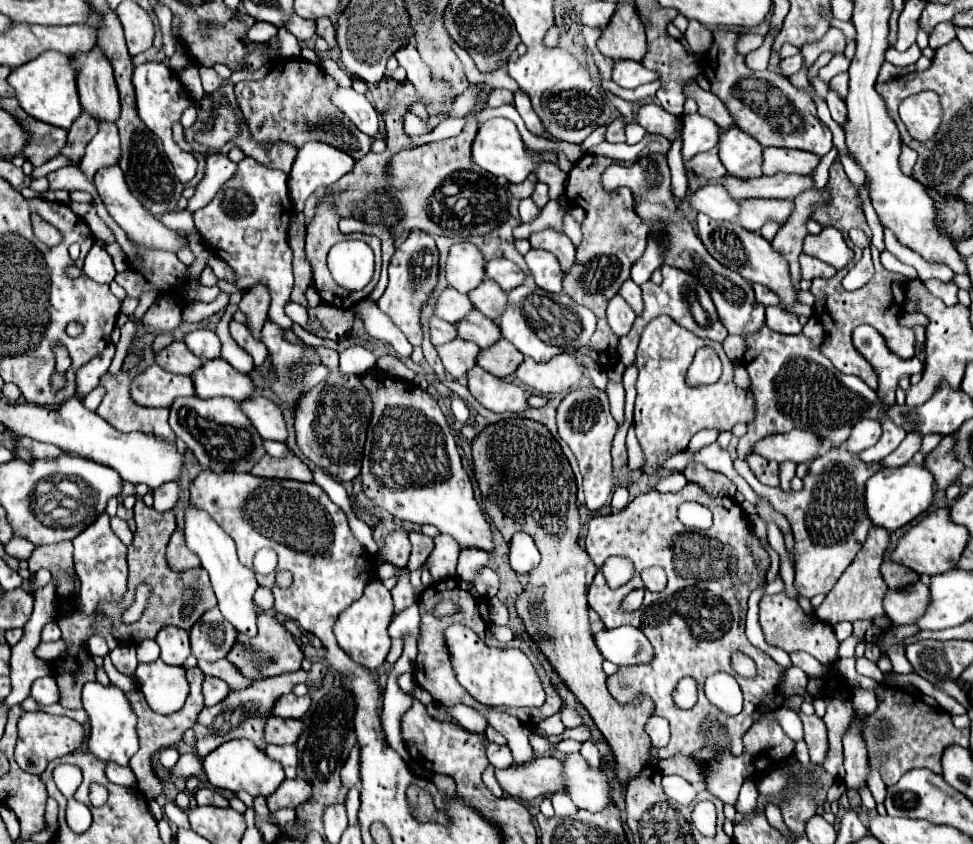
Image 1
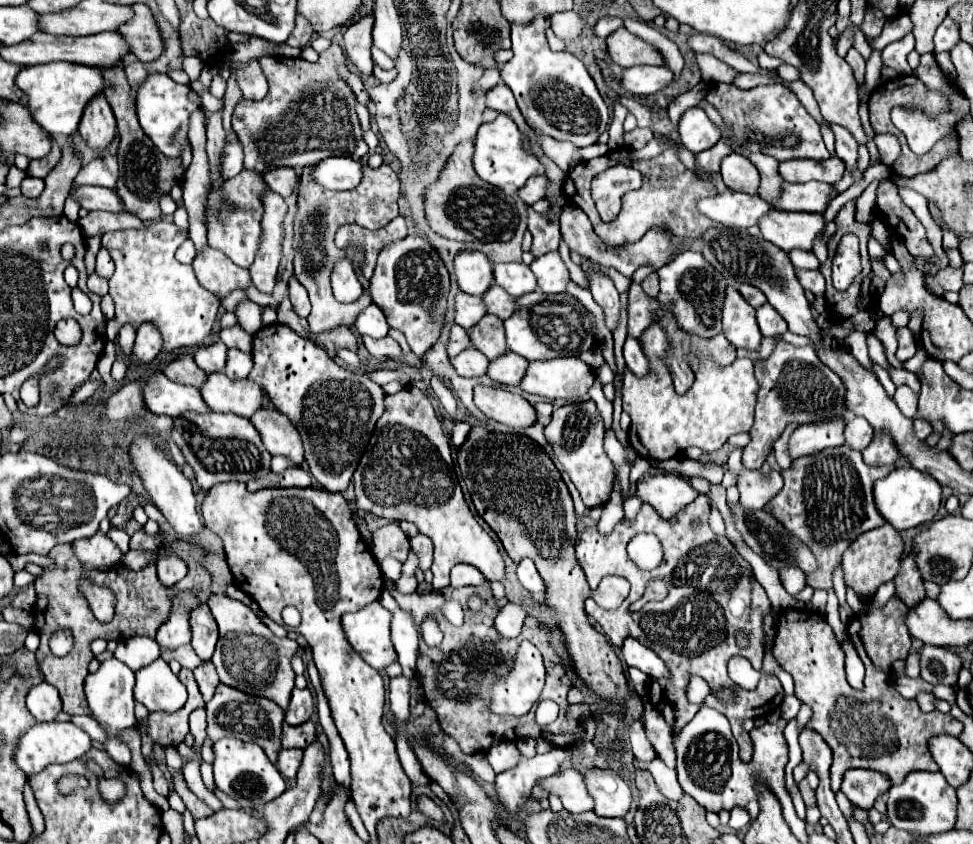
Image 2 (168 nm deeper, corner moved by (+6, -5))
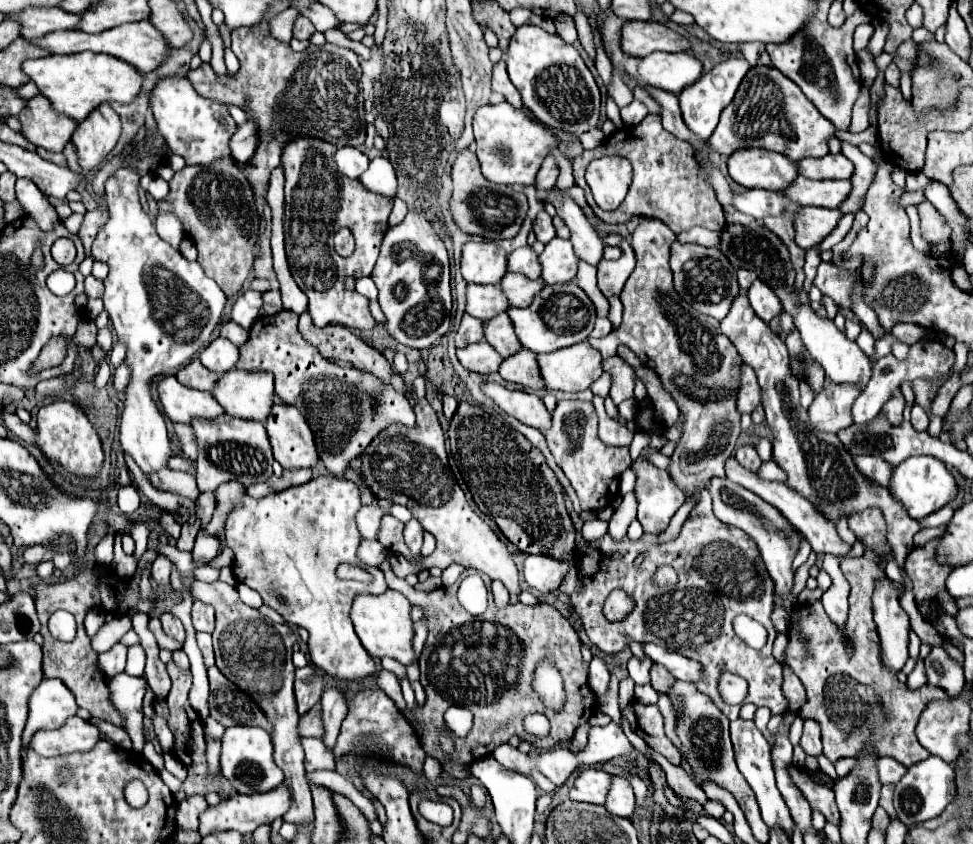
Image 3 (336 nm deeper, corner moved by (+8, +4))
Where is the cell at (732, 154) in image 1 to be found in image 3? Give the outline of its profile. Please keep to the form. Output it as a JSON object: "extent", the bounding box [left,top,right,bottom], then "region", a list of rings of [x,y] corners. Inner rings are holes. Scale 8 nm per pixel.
{"extent":[728,150,798,192],"region":[[[738,150],[728,160],[728,172],[746,188],[782,192],[798,178],[798,164],[770,150]]]}

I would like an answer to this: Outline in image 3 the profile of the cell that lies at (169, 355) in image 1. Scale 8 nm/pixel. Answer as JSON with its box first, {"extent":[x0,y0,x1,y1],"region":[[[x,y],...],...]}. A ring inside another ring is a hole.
{"extent":[176,360,218,392],"region":[[[192,360],[186,368],[182,368],[178,374],[176,374],[178,382],[182,382],[184,386],[188,388],[194,388],[194,390],[206,390],[206,392],[212,392],[216,382],[218,382],[218,374],[206,370],[200,360]]]}

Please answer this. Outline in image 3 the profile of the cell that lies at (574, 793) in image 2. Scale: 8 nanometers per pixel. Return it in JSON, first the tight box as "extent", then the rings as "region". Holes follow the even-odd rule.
{"extent":[570,768,612,804],"region":[[[586,768],[570,788],[570,798],[576,802],[606,804],[606,796],[612,786],[612,774],[596,768]]]}

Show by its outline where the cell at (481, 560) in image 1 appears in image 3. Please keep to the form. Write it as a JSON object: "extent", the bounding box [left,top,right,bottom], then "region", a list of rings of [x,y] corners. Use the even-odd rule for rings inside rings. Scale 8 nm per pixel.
{"extent":[442,564,464,586],"region":[[[452,564],[452,566],[448,566],[444,572],[442,572],[442,584],[444,586],[452,586],[458,578],[460,578],[460,574],[464,572],[464,568],[462,566],[458,566],[458,564]]]}

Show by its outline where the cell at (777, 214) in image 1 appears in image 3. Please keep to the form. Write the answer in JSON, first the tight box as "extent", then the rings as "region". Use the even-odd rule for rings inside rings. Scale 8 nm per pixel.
{"extent":[794,208,844,250],"region":[[[802,208],[802,214],[794,220],[796,244],[804,250],[820,244],[840,222],[844,214],[840,210],[822,210],[822,208]]]}

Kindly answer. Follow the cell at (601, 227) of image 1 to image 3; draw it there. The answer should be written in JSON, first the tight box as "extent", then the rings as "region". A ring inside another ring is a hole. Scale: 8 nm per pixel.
{"extent":[574,114,726,234],"region":[[[648,114],[646,118],[650,118],[650,124],[648,124],[648,120],[644,120],[644,124],[640,124],[640,126],[625,127],[631,131],[634,130],[634,136],[622,134],[628,138],[628,152],[618,148],[618,144],[614,144],[614,142],[618,142],[614,138],[618,138],[620,134],[612,134],[610,142],[606,140],[600,148],[584,150],[580,156],[574,158],[576,184],[586,192],[586,202],[590,204],[594,214],[608,224],[622,224],[634,216],[650,216],[650,218],[662,220],[676,234],[686,232],[694,226],[702,226],[708,230],[722,230],[726,226],[724,210],[722,210],[720,202],[716,200],[714,188],[710,186],[706,176],[700,172],[700,166],[696,162],[692,146],[684,140],[678,140],[670,132],[666,132],[662,128],[660,114]],[[630,141],[633,143],[630,144]],[[604,154],[620,154],[631,162],[633,168],[633,179],[625,200],[612,212],[606,212],[596,206],[594,198],[590,196],[590,188],[584,180],[584,170],[590,164],[590,160],[602,158]]]}

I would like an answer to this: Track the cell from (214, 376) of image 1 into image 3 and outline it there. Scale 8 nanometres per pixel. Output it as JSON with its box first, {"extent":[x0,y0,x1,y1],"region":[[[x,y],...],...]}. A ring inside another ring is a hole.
{"extent":[212,368,274,422],"region":[[[234,368],[228,374],[218,378],[218,386],[214,388],[212,396],[224,406],[226,414],[238,416],[244,420],[264,422],[274,406],[274,378],[270,372],[242,372]]]}

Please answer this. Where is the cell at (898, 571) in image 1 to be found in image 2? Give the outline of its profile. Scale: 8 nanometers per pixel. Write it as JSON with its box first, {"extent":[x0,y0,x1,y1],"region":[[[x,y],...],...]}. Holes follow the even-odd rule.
{"extent":[892,555,926,607],"region":[[[906,555],[900,563],[900,571],[892,579],[896,585],[896,597],[904,601],[908,607],[914,607],[926,593],[924,593],[924,581],[920,579],[920,571],[916,571],[916,563],[912,555]]]}

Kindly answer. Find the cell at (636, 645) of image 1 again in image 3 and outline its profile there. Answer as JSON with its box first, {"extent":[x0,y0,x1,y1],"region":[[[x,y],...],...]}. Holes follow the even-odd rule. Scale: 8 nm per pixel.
{"extent":[642,644,704,682],"region":[[[642,644],[642,648],[644,648],[644,654],[648,654],[654,662],[662,662],[670,670],[670,674],[674,674],[678,680],[700,682],[704,676],[702,664],[696,660],[690,660],[678,652],[670,652],[656,644]]]}

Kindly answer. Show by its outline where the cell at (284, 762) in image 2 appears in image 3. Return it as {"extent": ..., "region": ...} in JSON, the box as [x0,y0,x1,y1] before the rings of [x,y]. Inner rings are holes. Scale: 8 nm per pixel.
{"extent":[302,738,336,772],"region":[[[302,738],[302,746],[304,746],[304,752],[306,752],[306,760],[304,760],[306,772],[334,770],[334,766],[336,766],[334,754],[324,746],[322,740],[318,740],[318,738]]]}

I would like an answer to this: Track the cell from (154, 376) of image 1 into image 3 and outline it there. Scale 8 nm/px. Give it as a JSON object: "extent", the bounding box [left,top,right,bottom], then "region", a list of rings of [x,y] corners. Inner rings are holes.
{"extent":[158,376,224,424],"region":[[[166,376],[158,384],[158,394],[164,412],[172,422],[192,424],[192,420],[196,418],[214,420],[224,414],[224,408],[210,392],[198,392],[194,388],[186,388],[174,376]]]}

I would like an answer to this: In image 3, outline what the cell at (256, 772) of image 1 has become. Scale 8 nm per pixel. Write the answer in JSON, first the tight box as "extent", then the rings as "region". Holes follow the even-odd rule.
{"extent":[220,726,284,794],"region":[[[232,726],[226,728],[222,736],[222,756],[220,756],[222,774],[232,782],[236,792],[240,794],[254,794],[266,792],[278,786],[284,780],[280,766],[274,762],[272,756],[272,740],[270,734],[256,726]]]}

